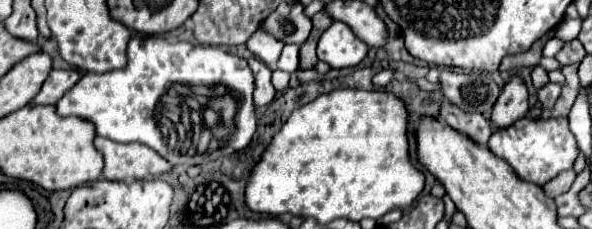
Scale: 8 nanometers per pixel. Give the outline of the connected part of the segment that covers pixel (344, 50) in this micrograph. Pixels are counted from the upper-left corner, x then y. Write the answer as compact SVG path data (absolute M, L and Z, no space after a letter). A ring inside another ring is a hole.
M334 21L318 41L318 59L334 69L354 67L368 53L368 45L360 41L348 25Z

